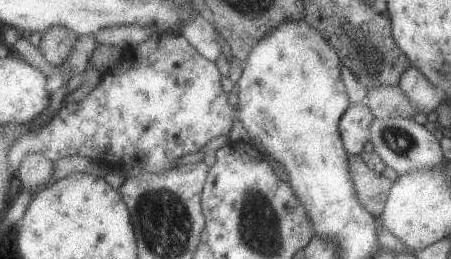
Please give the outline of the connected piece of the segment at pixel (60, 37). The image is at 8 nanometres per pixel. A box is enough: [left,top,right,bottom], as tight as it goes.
[39,27,79,65]

